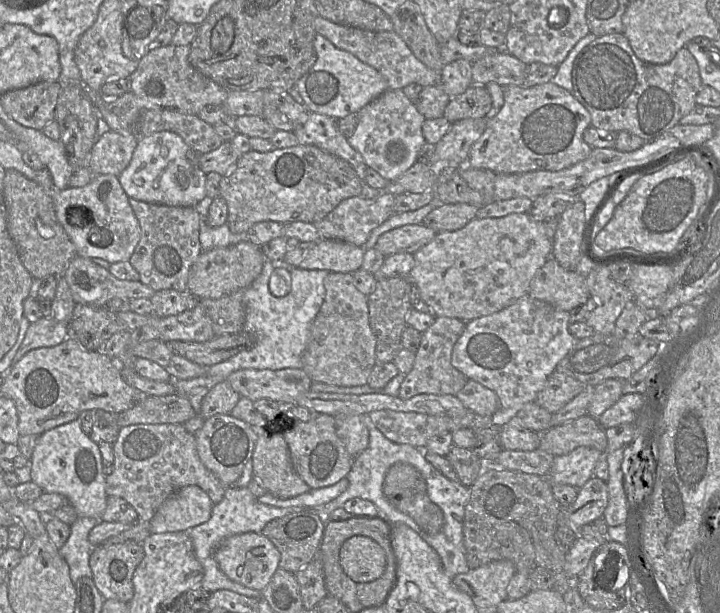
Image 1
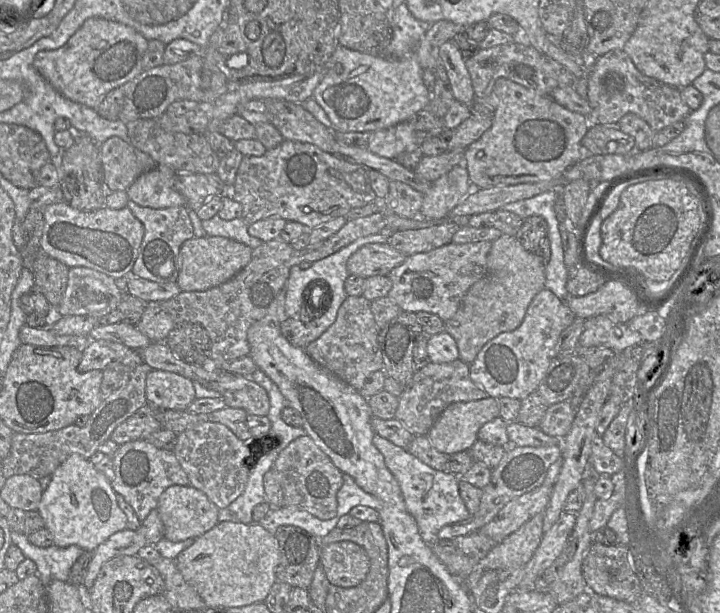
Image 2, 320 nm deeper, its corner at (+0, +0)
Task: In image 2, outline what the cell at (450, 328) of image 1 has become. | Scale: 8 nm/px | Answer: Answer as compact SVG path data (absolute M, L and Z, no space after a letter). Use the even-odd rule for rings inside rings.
M459 358L448 363L429 362L416 370L398 397L395 418L414 436L427 436L436 419L450 404L487 398L488 394L471 380L469 365Z

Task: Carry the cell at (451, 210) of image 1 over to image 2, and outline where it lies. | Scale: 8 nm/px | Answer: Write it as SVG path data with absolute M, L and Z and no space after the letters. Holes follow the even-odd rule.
M452 219L427 228L396 231L389 235L387 243L404 255L429 252L452 242L453 235L465 219Z

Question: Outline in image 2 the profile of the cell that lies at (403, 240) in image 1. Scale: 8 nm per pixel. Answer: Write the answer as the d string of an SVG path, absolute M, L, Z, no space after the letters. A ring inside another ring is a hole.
M370 243L359 248L347 261L349 275L363 278L388 275L407 258L388 243Z

